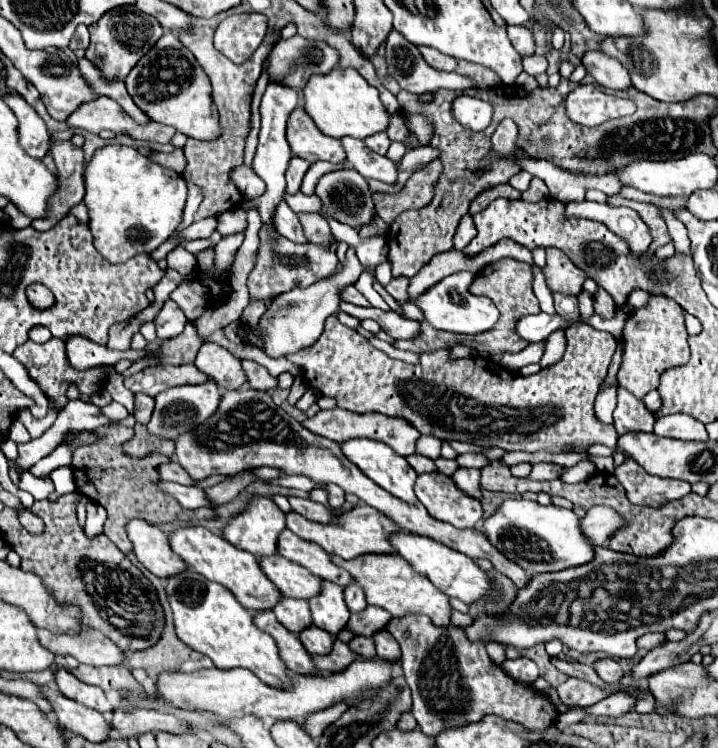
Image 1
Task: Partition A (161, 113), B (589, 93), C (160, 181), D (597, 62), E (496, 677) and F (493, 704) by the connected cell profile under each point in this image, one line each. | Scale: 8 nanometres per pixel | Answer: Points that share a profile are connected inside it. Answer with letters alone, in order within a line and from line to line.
A
B
C
D
E F

